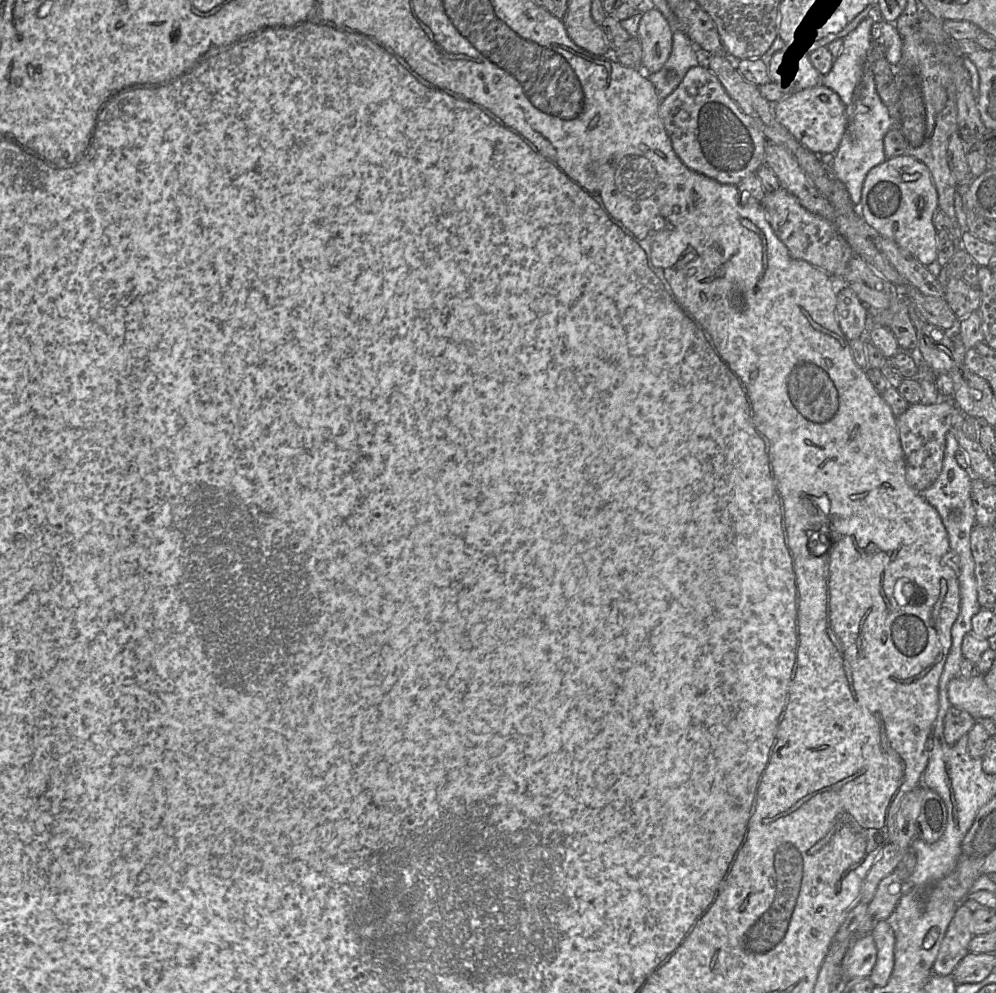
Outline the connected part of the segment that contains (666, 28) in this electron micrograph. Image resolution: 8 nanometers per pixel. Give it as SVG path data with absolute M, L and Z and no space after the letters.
M648 6L638 7L642 12L637 38L642 47L642 71L659 71L672 51L672 27L661 12Z

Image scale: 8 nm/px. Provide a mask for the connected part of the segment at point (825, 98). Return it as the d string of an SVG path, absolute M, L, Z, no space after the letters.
M821 85L793 90L787 98L773 105L776 120L806 149L816 155L835 153L847 126L846 106L830 88Z

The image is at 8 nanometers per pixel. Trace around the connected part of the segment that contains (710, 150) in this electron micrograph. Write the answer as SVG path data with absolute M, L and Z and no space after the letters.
M706 65L692 67L687 71L679 86L660 102L659 114L674 152L690 170L720 184L736 186L747 176L755 174L764 164L767 139L753 119L730 98L718 78Z

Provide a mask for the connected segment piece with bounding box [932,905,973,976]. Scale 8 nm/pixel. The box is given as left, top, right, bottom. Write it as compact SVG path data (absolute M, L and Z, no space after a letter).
M959 905L948 925L938 955L932 966L932 973L951 976L958 963L970 952L969 943L973 937L970 931L972 911Z

